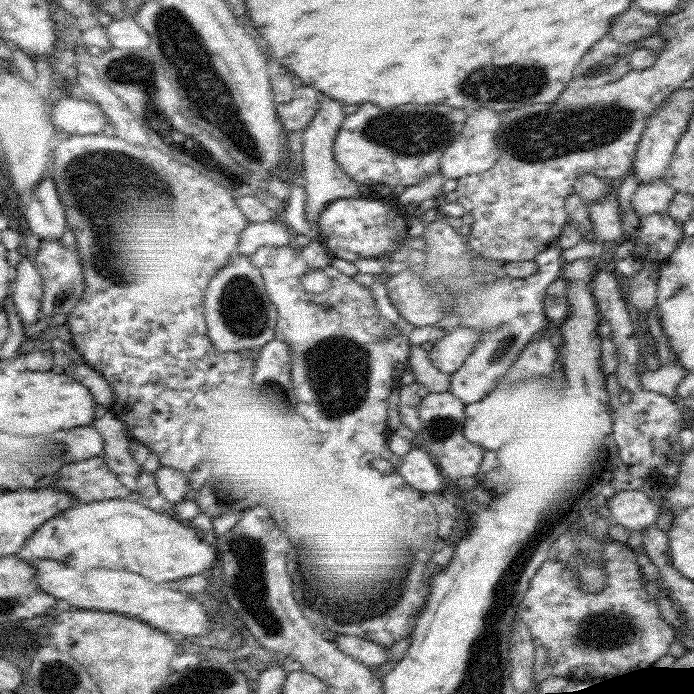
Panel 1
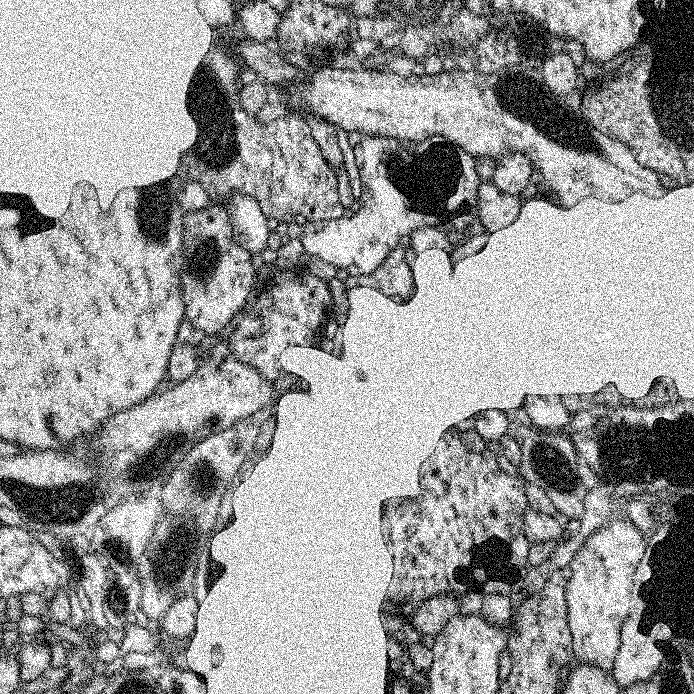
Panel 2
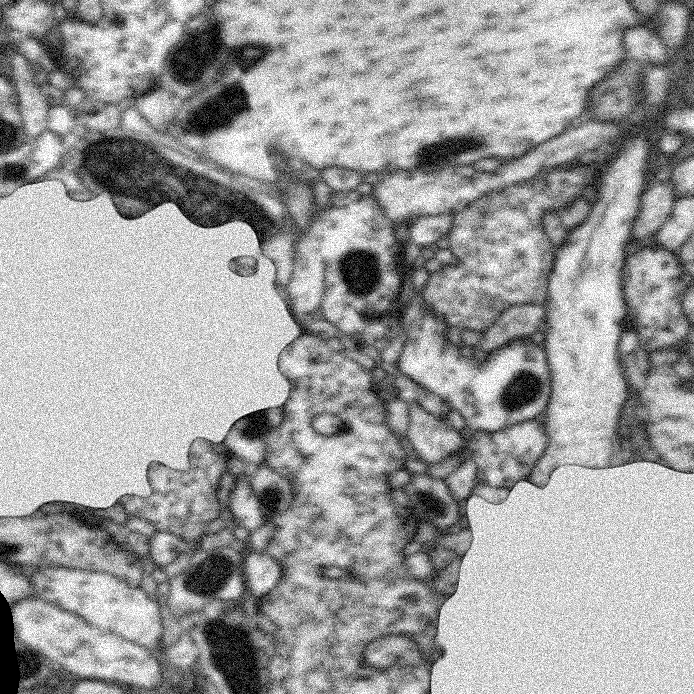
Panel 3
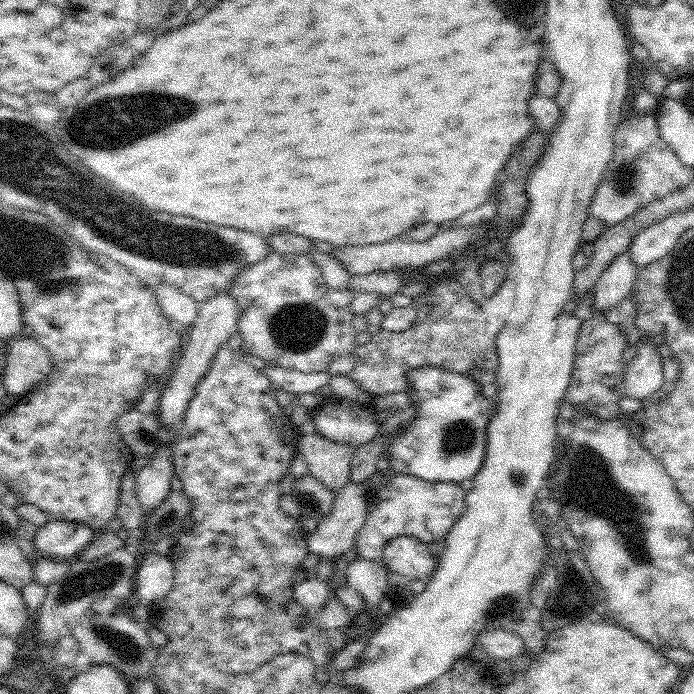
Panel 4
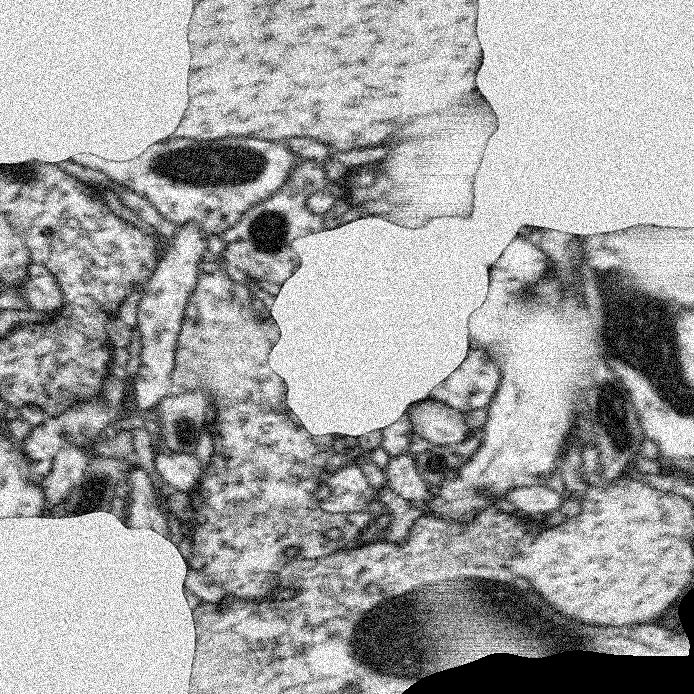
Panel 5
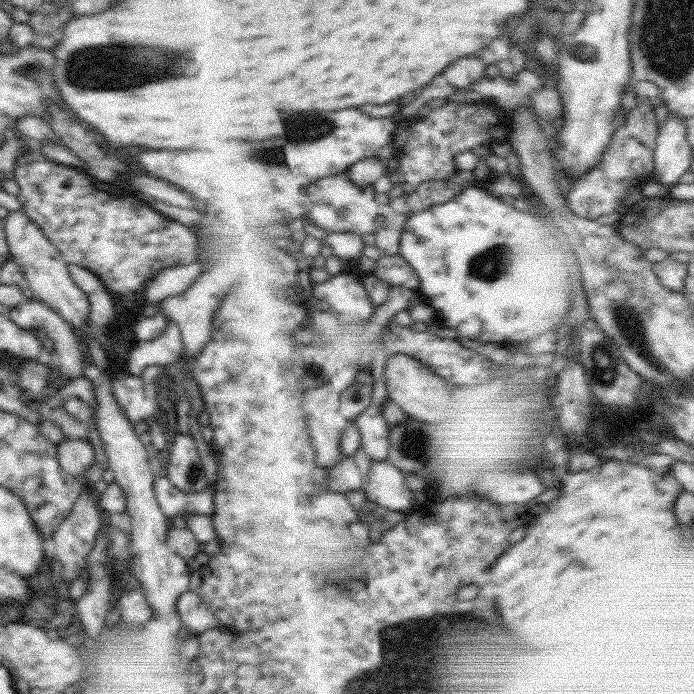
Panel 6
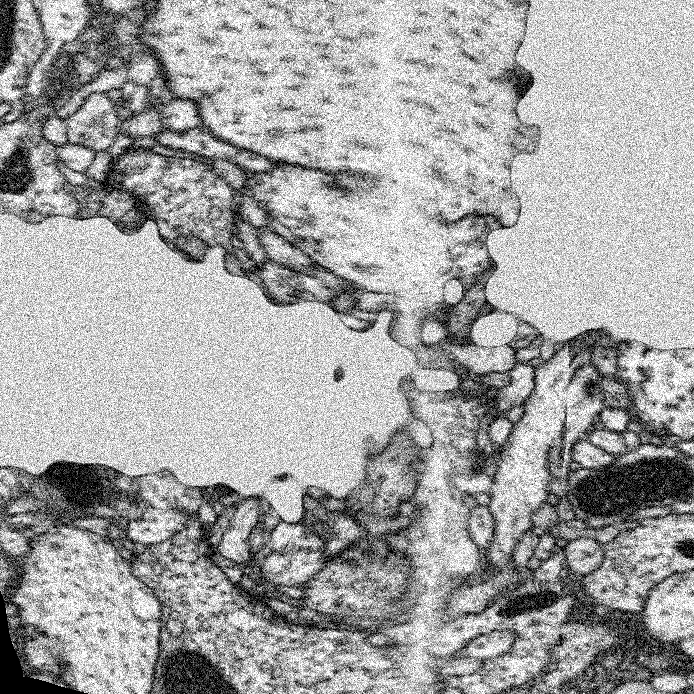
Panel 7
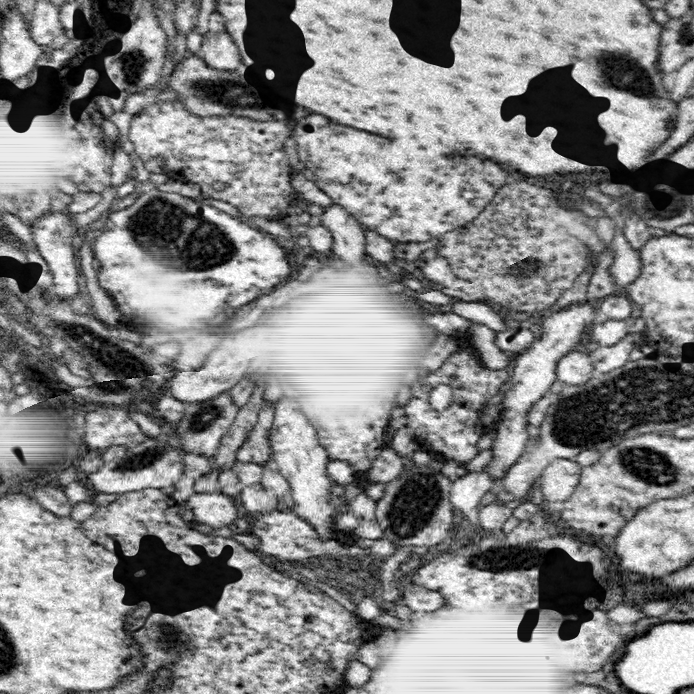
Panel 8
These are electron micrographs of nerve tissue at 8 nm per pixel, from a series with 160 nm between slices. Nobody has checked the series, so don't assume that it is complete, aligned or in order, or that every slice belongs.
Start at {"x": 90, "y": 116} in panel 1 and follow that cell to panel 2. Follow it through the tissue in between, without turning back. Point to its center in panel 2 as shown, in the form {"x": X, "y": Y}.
{"x": 181, "y": 620}

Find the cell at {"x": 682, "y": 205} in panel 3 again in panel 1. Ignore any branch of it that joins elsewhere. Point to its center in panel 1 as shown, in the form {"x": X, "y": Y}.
{"x": 651, "y": 197}

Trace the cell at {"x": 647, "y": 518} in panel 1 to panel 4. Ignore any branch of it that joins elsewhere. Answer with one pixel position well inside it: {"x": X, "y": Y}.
{"x": 500, "y": 644}

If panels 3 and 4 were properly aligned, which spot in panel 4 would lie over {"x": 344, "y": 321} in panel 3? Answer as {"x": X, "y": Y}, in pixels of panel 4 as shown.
{"x": 262, "y": 337}

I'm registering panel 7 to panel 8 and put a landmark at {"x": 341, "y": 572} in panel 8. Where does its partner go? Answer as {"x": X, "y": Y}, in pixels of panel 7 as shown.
{"x": 361, "y": 609}

